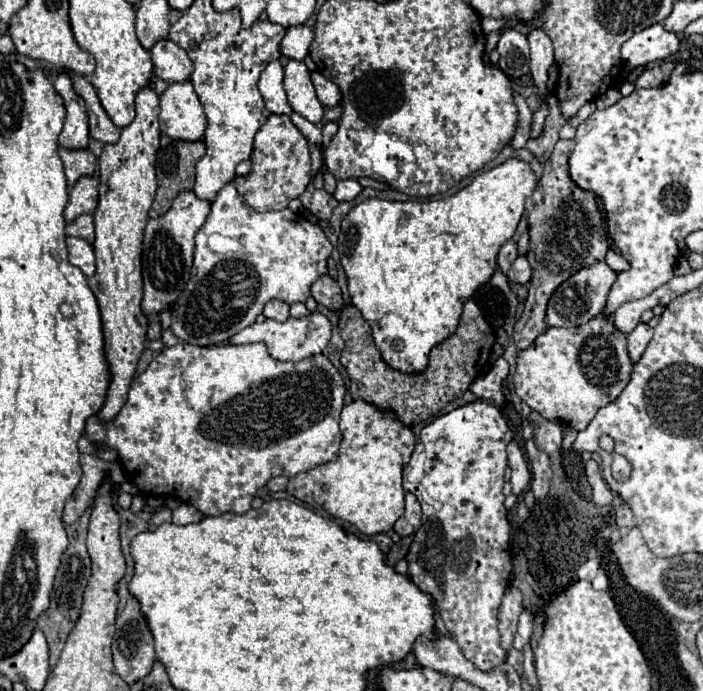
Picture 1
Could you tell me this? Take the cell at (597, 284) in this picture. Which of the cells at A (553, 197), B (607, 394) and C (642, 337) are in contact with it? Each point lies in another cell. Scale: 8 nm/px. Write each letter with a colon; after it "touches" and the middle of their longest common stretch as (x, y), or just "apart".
A: touches (562, 283)
B: touches (576, 325)
C: apart

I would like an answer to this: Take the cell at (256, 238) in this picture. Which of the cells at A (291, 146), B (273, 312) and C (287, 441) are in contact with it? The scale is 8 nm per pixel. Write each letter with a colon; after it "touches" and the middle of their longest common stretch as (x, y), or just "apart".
A: touches (250, 205)
B: touches (274, 299)
C: touches (203, 345)

